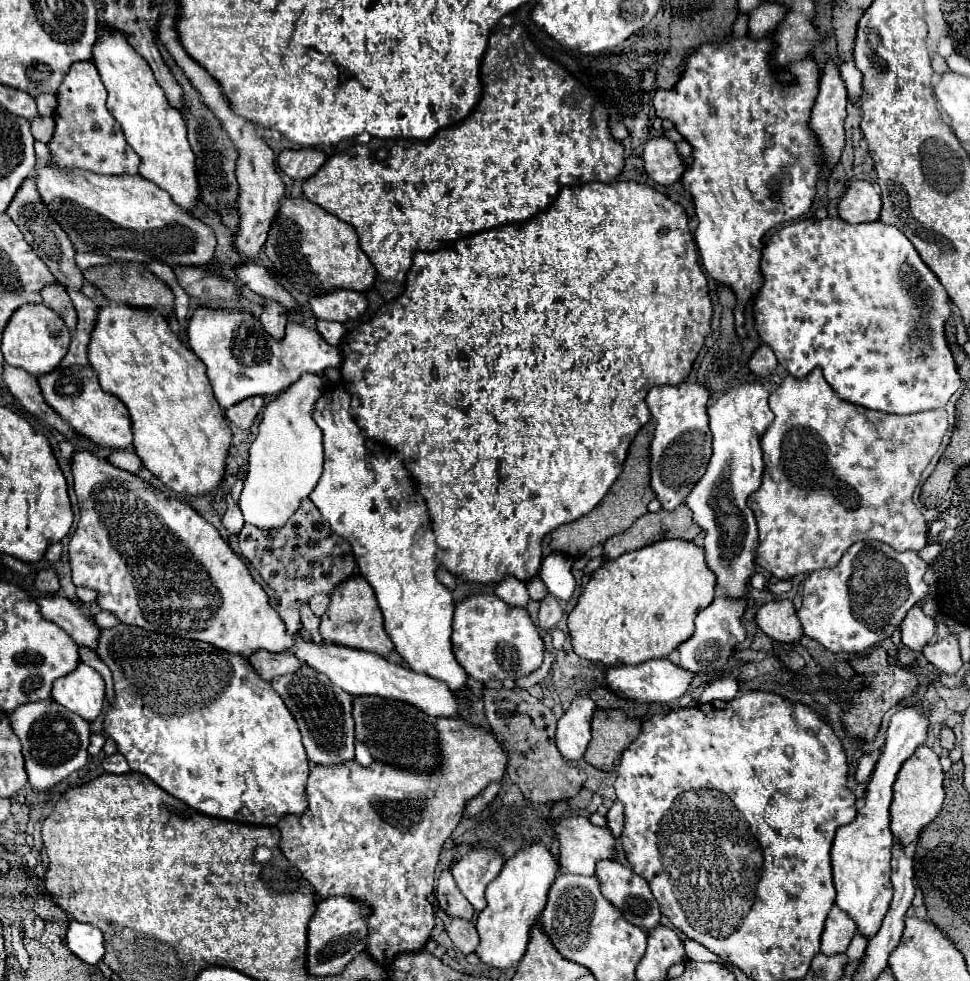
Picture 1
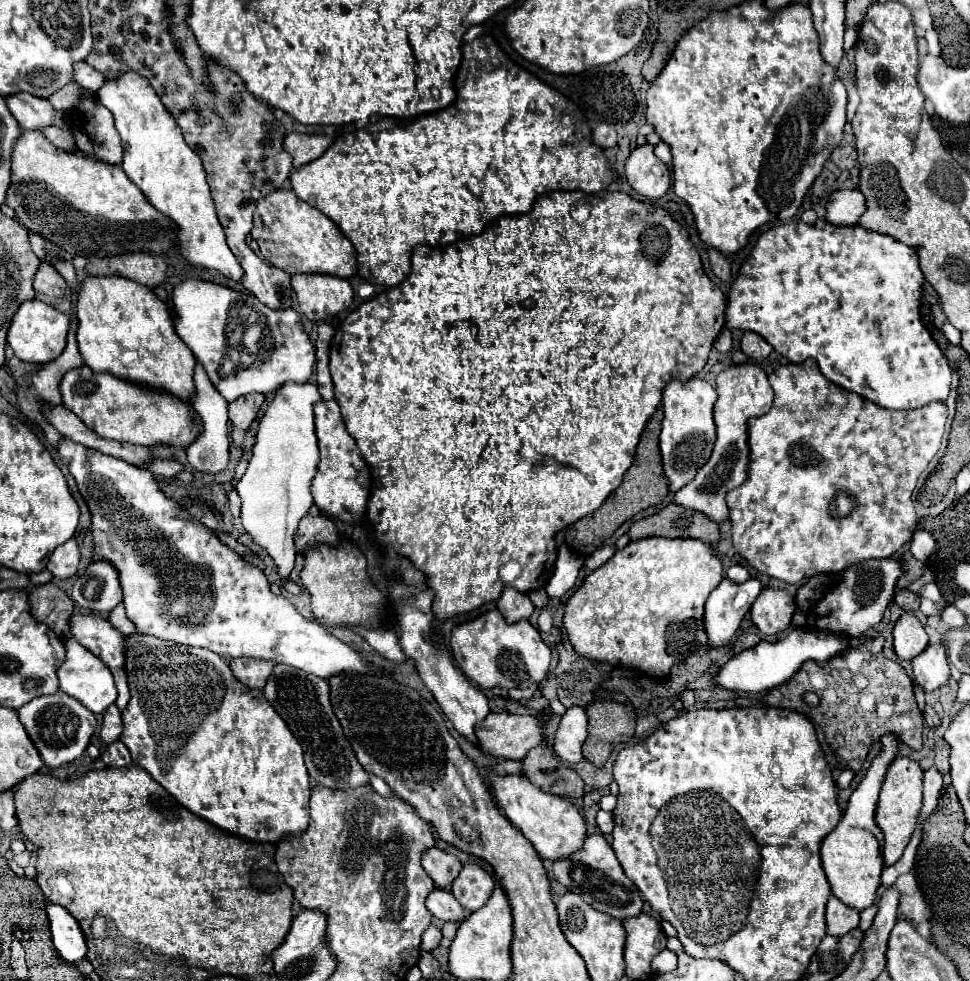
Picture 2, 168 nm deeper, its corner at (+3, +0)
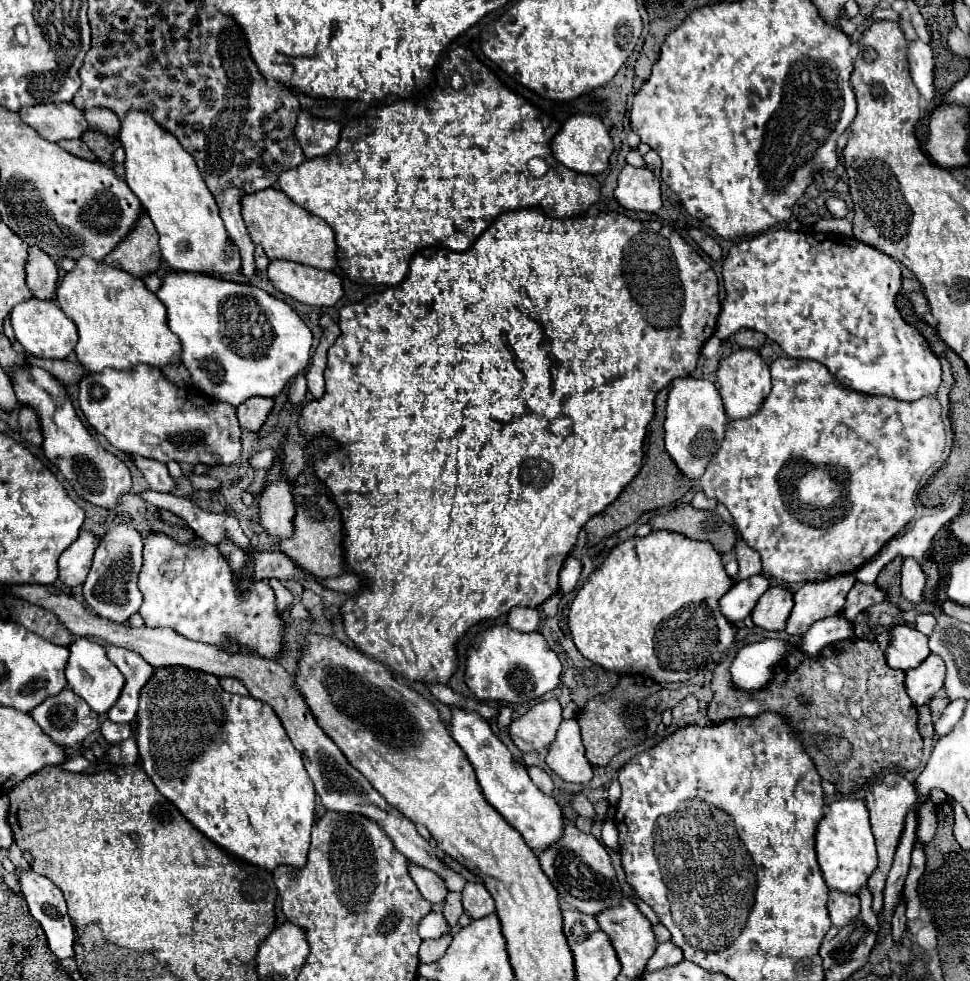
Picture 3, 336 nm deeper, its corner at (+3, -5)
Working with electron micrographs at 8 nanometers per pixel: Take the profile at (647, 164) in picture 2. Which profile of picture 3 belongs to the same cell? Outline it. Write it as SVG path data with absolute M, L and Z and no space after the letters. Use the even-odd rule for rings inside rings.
M626 164L618 176L614 198L628 210L654 214L662 208L660 180L648 168L634 168Z

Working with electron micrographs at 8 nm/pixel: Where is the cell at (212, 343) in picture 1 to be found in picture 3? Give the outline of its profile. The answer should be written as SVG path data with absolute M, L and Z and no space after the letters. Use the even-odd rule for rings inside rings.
M170 272L162 280L162 286L156 292L156 296L168 308L170 330L180 338L182 346L180 362L190 372L192 382L216 400L240 406L244 400L252 396L274 398L310 362L310 346L312 346L310 328L304 324L304 320L296 314L296 310L288 302L264 292L258 286L228 282L208 274Z

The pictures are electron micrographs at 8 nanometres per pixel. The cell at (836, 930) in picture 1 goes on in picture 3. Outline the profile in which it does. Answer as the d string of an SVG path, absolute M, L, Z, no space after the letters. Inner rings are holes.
M830 890L828 912L830 912L830 920L834 926L838 926L838 928L846 926L860 912L858 894L844 894L840 890Z

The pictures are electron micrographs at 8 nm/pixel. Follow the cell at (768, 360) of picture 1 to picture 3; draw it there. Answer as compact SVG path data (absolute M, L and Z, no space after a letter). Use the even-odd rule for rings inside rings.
M740 328L734 334L734 340L738 342L740 348L752 348L752 350L760 350L760 346L766 342L766 336L762 332L750 330L750 328Z

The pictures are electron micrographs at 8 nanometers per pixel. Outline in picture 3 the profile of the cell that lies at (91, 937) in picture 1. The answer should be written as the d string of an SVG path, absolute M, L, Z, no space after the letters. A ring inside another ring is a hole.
M6 858L2 862L4 870L6 872L14 872L18 876L18 884L20 884L20 892L22 896L26 898L26 904L28 904L28 912L32 914L34 920L40 922L44 934L46 934L46 940L48 940L48 948L58 956L58 958L72 958L74 956L74 926L70 922L70 916L66 912L66 900L62 896L62 890L58 886L54 886L54 882L50 882L46 876L42 874L36 874L32 868L18 868L10 862L10 858Z

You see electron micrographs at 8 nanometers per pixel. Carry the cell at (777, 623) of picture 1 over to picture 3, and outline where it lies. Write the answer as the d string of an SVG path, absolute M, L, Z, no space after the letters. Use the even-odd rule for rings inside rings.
M770 586L752 610L752 622L764 630L784 630L792 606L794 594L788 586Z

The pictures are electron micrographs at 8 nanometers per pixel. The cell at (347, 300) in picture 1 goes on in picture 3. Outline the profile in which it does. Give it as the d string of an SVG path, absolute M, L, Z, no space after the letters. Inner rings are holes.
M270 260L266 274L280 292L304 304L334 306L342 298L342 282L330 270L316 270L298 262Z

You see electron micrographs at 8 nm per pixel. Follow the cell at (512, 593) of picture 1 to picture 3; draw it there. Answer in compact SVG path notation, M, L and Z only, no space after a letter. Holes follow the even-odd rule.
M514 608L508 614L508 626L520 632L536 632L540 624L540 612L534 608Z

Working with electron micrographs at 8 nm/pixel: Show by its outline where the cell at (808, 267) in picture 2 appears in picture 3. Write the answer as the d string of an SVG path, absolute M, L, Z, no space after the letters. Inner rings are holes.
M784 228L780 230L768 230L768 232L762 232L754 238L748 238L748 240L742 240L738 244L734 244L724 260L724 266L722 266L722 276L724 276L724 290L726 290L726 298L722 302L722 314L718 316L718 328L714 332L714 336L718 336L720 340L726 340L728 336L732 336L736 330L740 328L752 328L752 330L758 330L762 334L766 334L770 340L774 340L776 344L782 346L782 350L790 356L790 358L808 358L808 360L816 360L816 362L822 362L830 374L840 382L844 384L846 388L852 388L856 392L862 392L862 394L872 394L872 396L890 396L890 398L900 398L900 400L906 400L906 402L914 402L914 400L920 400L922 396L928 396L928 394L936 394L938 386L940 386L940 362L938 358L934 356L934 352L930 350L930 346L926 344L926 340L922 338L922 334L906 324L900 316L900 312L896 310L896 304L894 304L894 298L896 294L900 292L900 284L902 284L902 272L900 272L900 264L896 260L892 260L888 254L868 246L868 244L862 244L854 238L848 238L848 236L842 236L842 234L820 234L820 232L788 232Z

